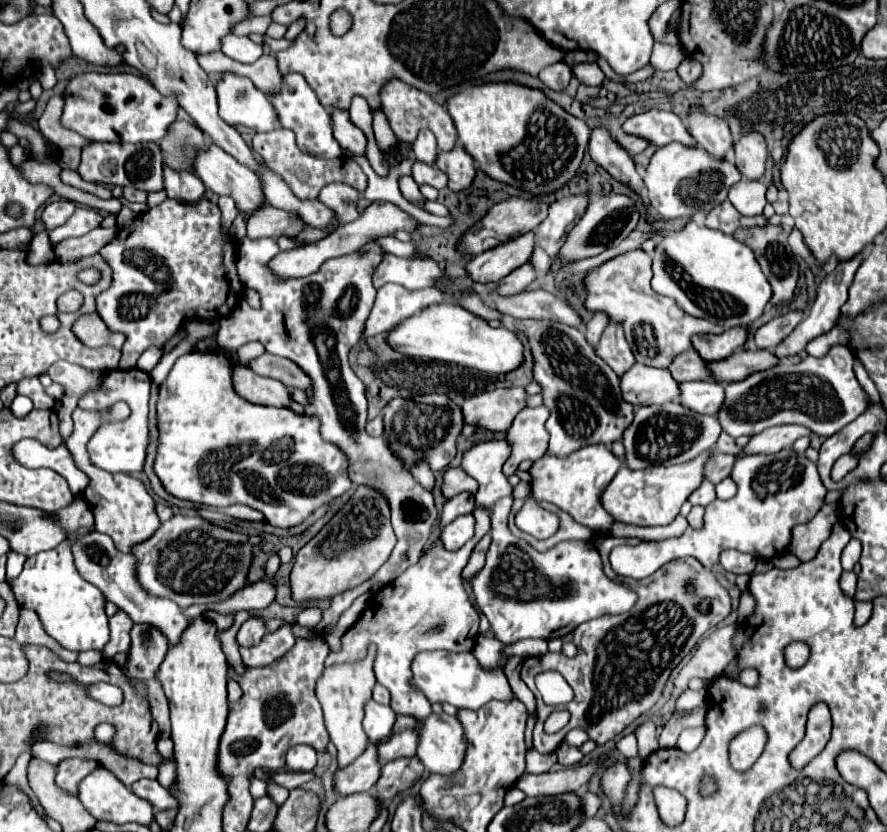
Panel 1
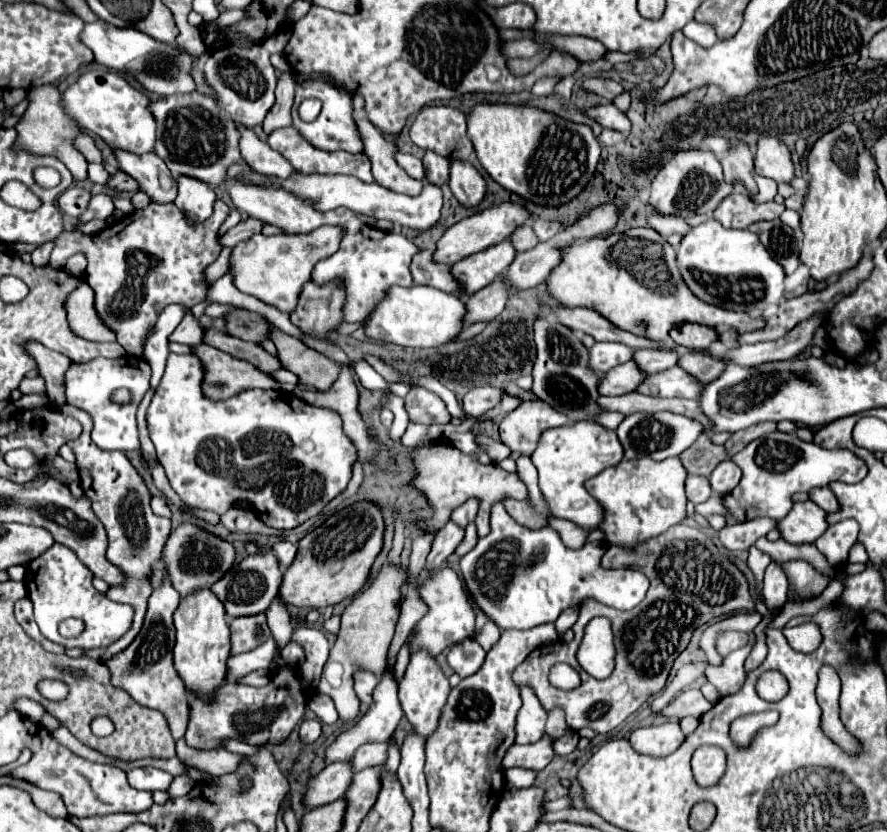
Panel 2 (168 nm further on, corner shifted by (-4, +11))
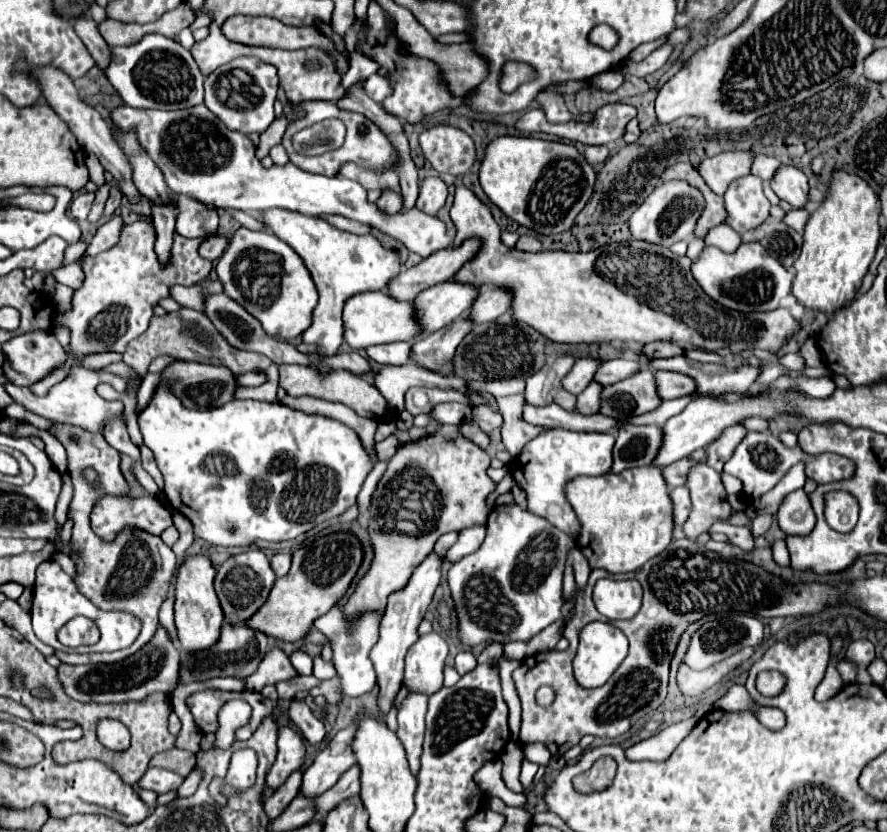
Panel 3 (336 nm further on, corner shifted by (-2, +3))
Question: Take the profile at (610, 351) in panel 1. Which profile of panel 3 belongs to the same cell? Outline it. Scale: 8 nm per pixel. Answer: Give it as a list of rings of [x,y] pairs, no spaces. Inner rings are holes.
[[[580,358],[580,360],[576,360],[572,370],[562,380],[564,390],[568,390],[574,396],[580,394],[592,382],[592,372],[596,372],[598,364],[600,364],[600,360],[594,360],[594,358]]]

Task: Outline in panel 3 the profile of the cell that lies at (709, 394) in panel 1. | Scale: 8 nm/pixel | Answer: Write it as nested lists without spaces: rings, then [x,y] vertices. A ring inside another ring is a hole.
[[[648,366],[636,374],[602,388],[600,414],[612,418],[632,418],[658,408],[662,400],[656,396],[654,374]]]

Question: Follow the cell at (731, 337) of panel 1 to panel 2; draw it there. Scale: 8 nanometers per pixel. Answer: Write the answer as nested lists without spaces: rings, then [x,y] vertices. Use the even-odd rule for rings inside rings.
[[[682,324],[670,332],[670,338],[684,348],[692,350],[708,350],[712,342],[718,340],[718,330],[702,324]]]

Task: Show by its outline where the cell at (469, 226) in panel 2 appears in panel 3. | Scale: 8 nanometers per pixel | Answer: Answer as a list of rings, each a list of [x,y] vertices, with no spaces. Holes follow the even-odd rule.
[[[466,240],[460,248],[448,248],[446,252],[436,252],[428,260],[406,268],[400,276],[388,282],[386,292],[396,300],[414,300],[422,290],[442,284],[454,276],[476,252],[478,240]]]

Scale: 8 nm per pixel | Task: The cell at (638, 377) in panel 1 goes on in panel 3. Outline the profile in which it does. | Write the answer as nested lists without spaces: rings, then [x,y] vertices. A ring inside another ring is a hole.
[[[590,382],[586,390],[576,398],[576,414],[596,414],[600,408],[600,384]]]

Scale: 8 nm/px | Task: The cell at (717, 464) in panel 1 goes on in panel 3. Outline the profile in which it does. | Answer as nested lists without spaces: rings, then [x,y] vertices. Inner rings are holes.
[[[684,458],[684,460],[678,460],[678,462],[670,464],[668,468],[662,468],[662,474],[664,474],[664,480],[666,480],[668,488],[684,486],[684,476],[688,476],[688,468],[692,468],[692,464],[698,464],[698,462],[692,462],[688,458]]]

